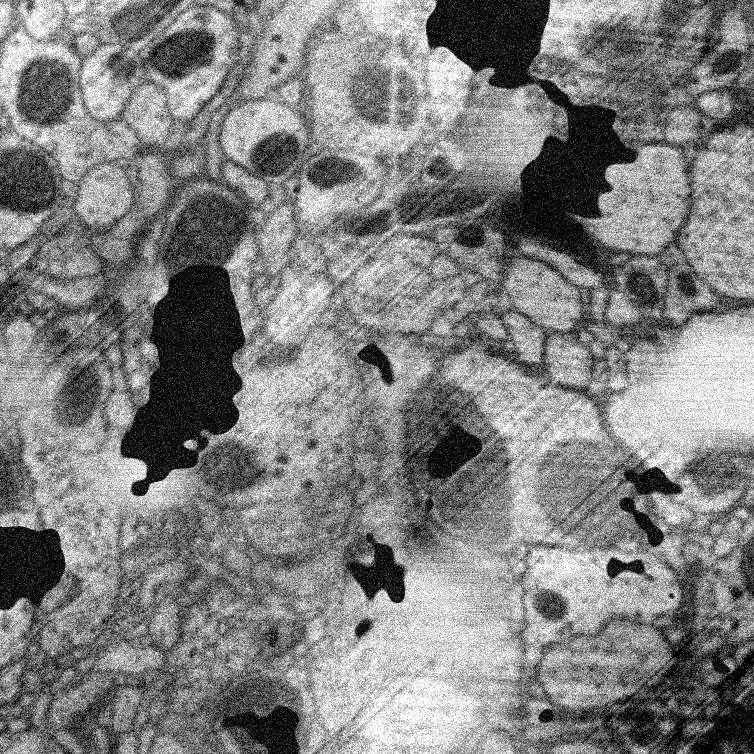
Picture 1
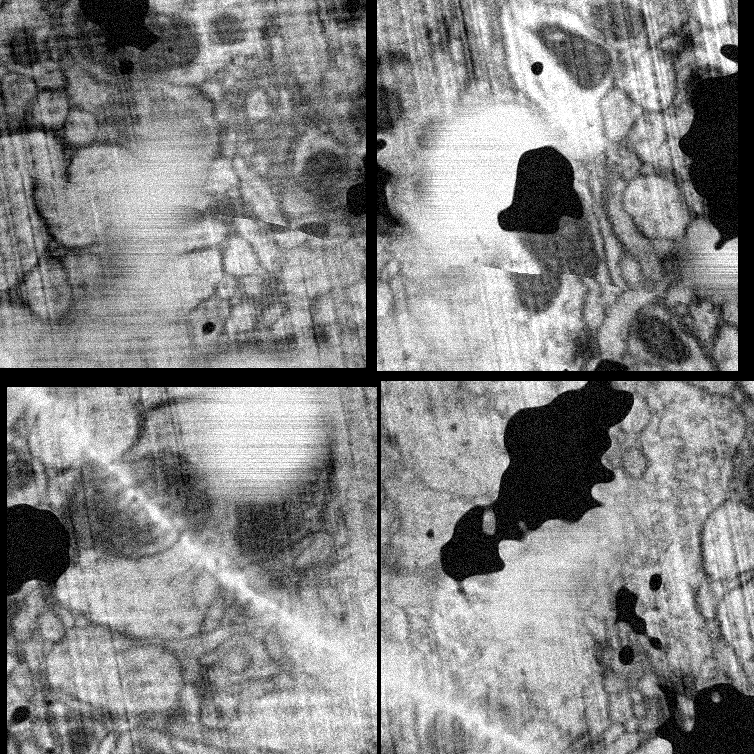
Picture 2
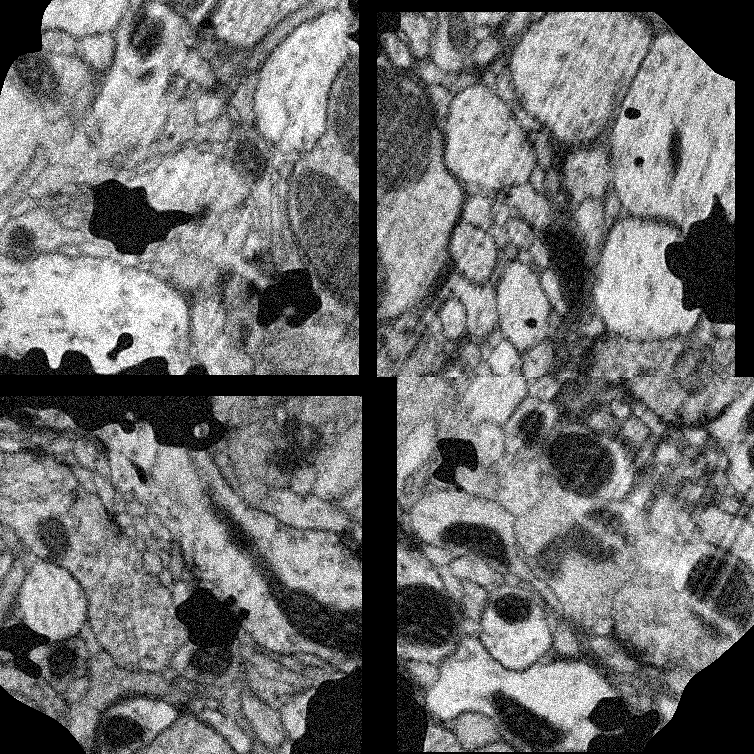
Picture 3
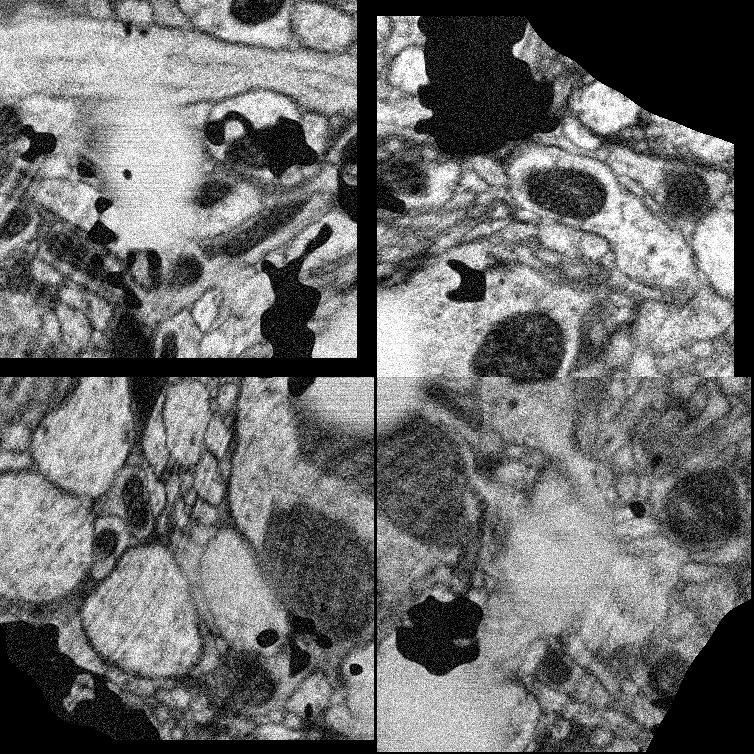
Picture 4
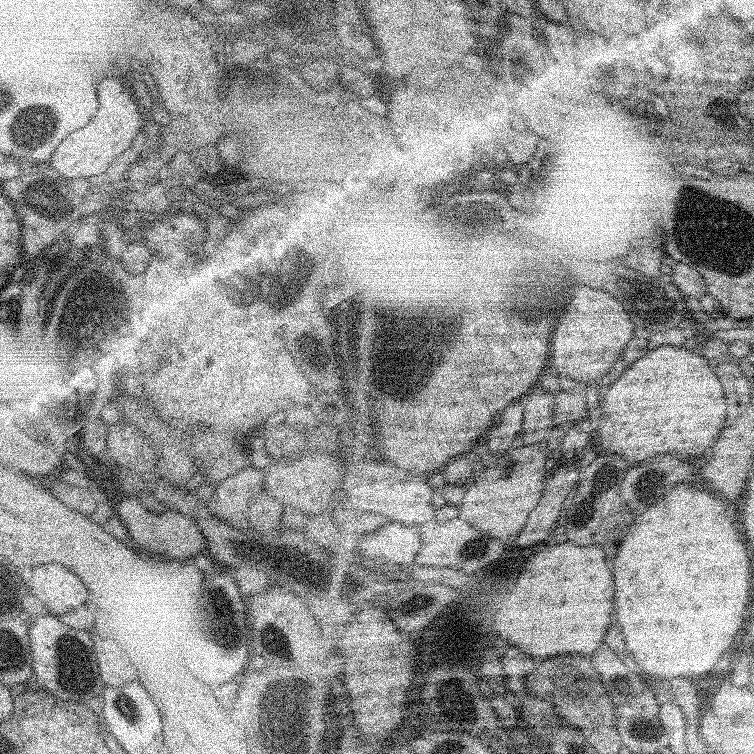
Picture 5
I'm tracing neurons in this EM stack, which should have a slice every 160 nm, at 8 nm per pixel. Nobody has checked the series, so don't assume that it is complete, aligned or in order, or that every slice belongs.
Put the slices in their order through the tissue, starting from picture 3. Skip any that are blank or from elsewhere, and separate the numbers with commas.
3, 2, 1, 4, 5

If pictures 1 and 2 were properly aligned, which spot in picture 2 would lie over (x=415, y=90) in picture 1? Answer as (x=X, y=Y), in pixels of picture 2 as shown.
(x=351, y=90)

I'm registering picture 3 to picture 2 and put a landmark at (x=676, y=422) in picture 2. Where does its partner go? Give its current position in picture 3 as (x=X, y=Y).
(x=159, y=621)

